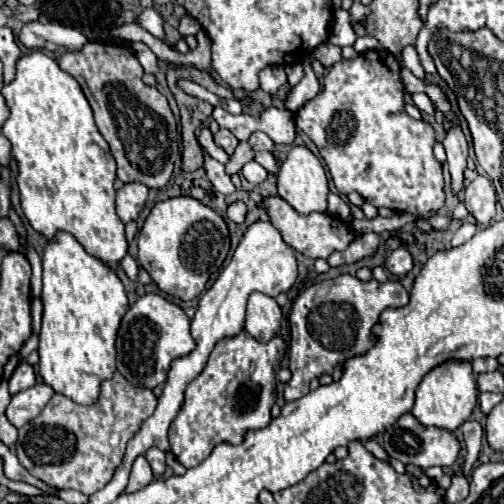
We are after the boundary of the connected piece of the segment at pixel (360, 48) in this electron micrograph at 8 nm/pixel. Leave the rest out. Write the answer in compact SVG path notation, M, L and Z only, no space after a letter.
M368 35L358 37L353 48L358 54L363 54L370 50L380 49L380 43L375 37Z

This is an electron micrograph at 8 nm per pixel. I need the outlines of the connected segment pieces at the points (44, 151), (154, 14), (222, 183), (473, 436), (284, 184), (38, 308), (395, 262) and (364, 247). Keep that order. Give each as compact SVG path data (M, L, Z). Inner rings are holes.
M30 50L22 54L16 62L16 76L10 84L4 84L2 94L10 108L10 118L2 126L2 134L12 144L12 168L16 174L16 182L20 188L22 210L32 224L32 228L46 238L52 238L58 230L70 232L82 248L100 258L104 264L112 266L124 258L128 252L124 224L116 216L114 208L114 178L116 178L116 162L110 154L108 142L96 128L92 108L80 88L80 84L66 74L56 58L46 56L42 50Z
M146 8L142 14L140 14L140 18L138 18L138 24L142 26L142 28L146 28L150 34L154 34L156 38L164 38L164 30L162 30L162 18L160 18L160 14L158 14L158 10L156 8Z
M204 154L204 170L206 170L206 174L208 174L212 186L214 186L220 194L230 196L230 194L236 190L234 184L230 182L230 176L228 176L226 170L224 170L224 164L220 164L218 160L214 160L214 158L210 158L210 156L206 156L206 154Z
M466 420L466 422L462 424L462 434L464 434L466 448L466 458L464 458L464 462L462 462L462 474L468 478L480 452L482 426L480 426L476 420Z
M292 146L278 170L278 196L282 196L296 212L326 212L328 178L320 160L306 146Z
M34 298L32 300L32 330L34 330L34 334L40 334L40 318L42 318L42 300Z
M404 246L396 248L396 250L390 252L390 256L386 258L386 268L388 268L388 272L394 274L394 276L404 276L404 274L408 274L408 272L412 270L412 266L414 266L412 254L410 254Z
M370 232L370 234L358 234L354 238L354 242L342 250L342 252L334 252L330 258L328 258L328 264L330 266L342 266L342 264L352 264L356 260L362 260L364 256L370 256L376 252L380 244L380 236Z

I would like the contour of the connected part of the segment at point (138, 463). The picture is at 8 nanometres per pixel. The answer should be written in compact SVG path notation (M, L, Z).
M138 456L134 460L134 466L132 466L132 472L130 472L130 480L128 480L128 486L126 486L126 494L132 494L132 492L138 492L140 488L144 488L146 484L150 484L154 480L154 474L152 474L152 468L150 464L146 462L144 456Z

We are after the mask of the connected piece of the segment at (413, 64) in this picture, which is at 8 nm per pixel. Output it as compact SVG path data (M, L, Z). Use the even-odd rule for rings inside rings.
M409 45L402 50L403 64L405 68L408 68L416 77L421 80L426 79L426 74L423 67L420 64L418 54L414 46Z

